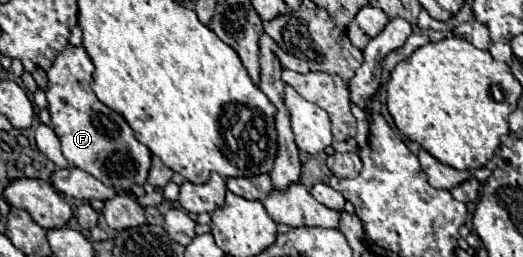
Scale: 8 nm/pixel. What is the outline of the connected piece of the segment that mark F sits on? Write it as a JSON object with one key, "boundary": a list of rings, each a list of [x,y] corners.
{"boundary":[[[68,45],[62,49],[52,67],[48,69],[48,109],[52,115],[52,131],[62,143],[62,153],[72,167],[88,171],[104,185],[116,185],[120,189],[130,189],[132,185],[142,185],[150,171],[150,149],[140,143],[126,123],[126,119],[106,107],[92,91],[94,65],[84,47]]]}

